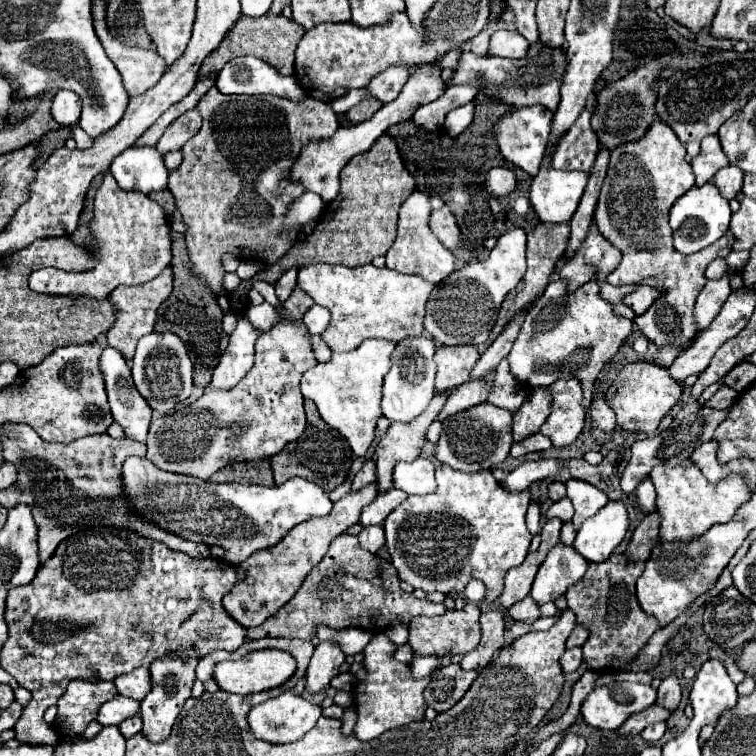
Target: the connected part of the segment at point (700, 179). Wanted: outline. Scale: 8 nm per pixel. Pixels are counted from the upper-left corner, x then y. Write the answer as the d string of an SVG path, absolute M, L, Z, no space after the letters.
M709 135L701 141L701 153L697 157L693 157L691 167L695 173L697 183L695 185L705 185L707 181L711 181L715 177L715 173L729 165L729 159L725 157L721 143L717 139L717 135Z

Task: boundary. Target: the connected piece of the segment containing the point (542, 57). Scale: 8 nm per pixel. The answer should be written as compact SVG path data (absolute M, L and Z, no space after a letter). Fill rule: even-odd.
M531 43L525 59L508 59L500 57L479 57L475 53L463 53L459 59L459 67L455 71L452 84L477 83L482 76L478 90L491 98L497 98L511 107L527 107L527 105L543 105L549 111L557 111L559 107L559 87L563 83L563 75L567 69L567 55L565 51ZM497 85L497 88L493 87Z

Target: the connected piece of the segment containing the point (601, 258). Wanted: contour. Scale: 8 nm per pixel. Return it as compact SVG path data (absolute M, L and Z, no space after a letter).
M595 223L589 227L589 231L587 231L587 237L585 237L585 241L581 243L581 247L579 247L579 251L575 251L575 255L571 257L571 259L567 259L561 267L559 267L559 277L567 283L567 293L573 293L575 289L579 289L581 285L585 285L585 281L591 281L593 277L597 279L597 283L599 283L599 287L601 287L601 299L605 299L605 301L609 301L609 303L621 303L621 297L625 295L625 293L631 293L635 289L635 285L624 285L620 287L615 287L613 285L609 285L607 283L607 275L611 273L611 271L615 271L615 267L619 265L619 261L621 261L621 251L617 249L617 247L613 247L599 231L597 231L597 227L595 227Z

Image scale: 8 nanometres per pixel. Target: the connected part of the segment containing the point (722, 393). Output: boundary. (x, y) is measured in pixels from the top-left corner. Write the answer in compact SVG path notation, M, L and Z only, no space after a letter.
M721 385L705 405L721 409L721 407L731 407L735 403L735 399L737 399L737 391L727 387L727 385Z

